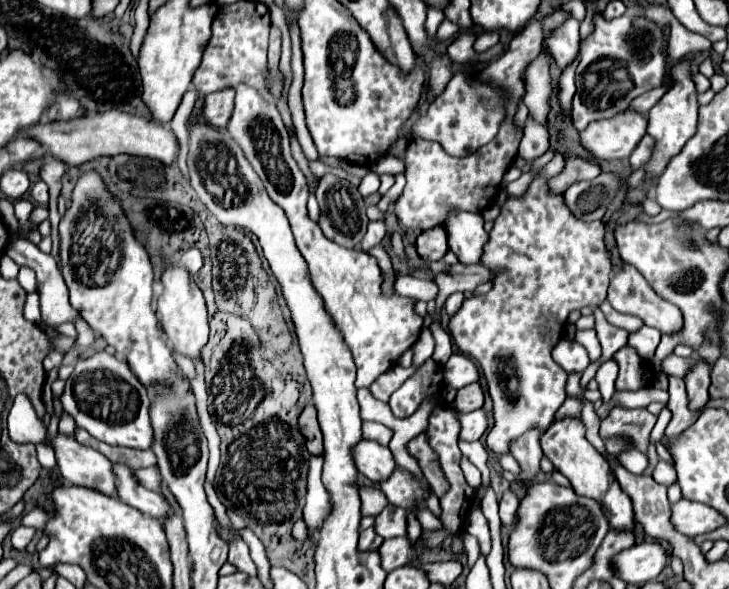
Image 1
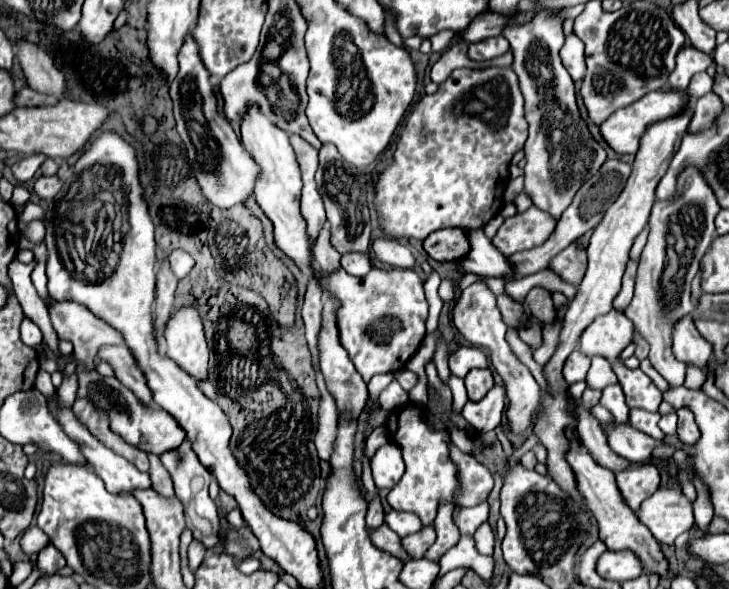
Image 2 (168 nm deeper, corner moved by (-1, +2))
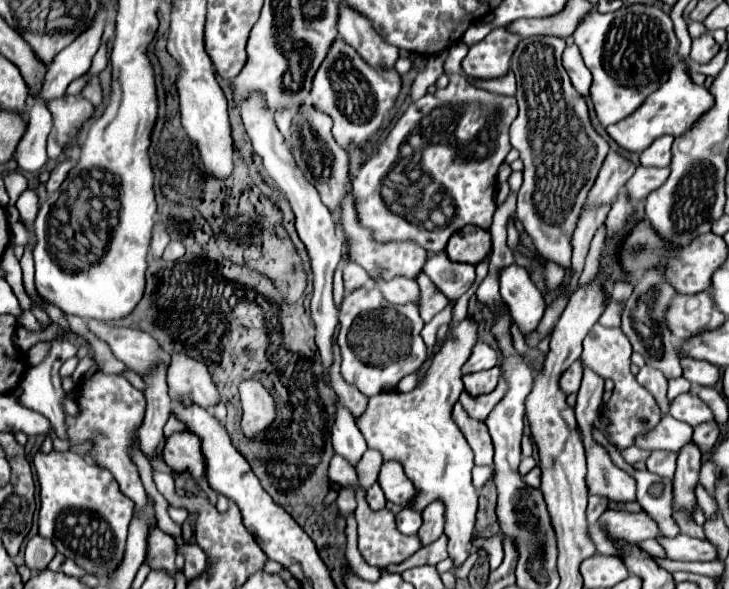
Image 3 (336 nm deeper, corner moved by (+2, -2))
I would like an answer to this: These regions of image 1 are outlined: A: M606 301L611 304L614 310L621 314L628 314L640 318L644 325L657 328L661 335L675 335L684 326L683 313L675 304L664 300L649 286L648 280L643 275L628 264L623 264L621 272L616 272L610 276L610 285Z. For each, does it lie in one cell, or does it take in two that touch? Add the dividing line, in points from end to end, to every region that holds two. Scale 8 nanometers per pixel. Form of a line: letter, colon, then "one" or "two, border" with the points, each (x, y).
A: one

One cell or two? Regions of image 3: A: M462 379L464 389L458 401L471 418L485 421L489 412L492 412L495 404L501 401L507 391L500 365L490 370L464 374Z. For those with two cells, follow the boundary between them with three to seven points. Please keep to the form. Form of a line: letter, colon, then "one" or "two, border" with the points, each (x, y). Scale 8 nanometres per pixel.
A: two, border (501, 375), (497, 385), (489, 393), (470, 395), (464, 388)

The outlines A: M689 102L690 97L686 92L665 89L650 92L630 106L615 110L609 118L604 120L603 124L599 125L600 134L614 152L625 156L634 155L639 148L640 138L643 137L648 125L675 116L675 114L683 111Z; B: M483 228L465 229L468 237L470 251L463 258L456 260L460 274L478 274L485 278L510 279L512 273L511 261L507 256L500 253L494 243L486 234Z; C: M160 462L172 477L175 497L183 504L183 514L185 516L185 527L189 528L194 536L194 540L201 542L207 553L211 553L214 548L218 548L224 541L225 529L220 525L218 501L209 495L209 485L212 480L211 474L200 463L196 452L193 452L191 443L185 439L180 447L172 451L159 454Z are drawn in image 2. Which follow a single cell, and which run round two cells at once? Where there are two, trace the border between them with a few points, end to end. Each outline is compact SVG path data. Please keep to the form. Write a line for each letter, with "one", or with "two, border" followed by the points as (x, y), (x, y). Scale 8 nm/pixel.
A: one
B: one
C: one

